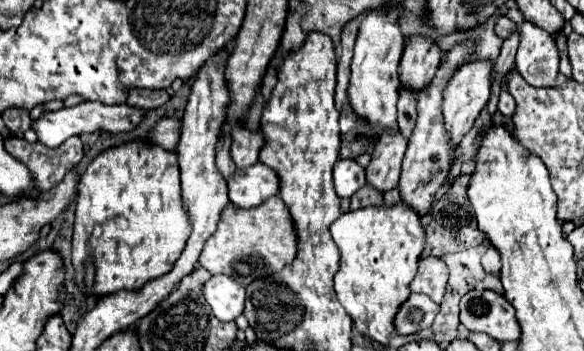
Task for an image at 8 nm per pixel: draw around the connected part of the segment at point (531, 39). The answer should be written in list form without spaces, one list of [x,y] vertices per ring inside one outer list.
[[[524,21],[516,53],[518,73],[534,87],[554,87],[558,79],[560,51],[552,33]]]

